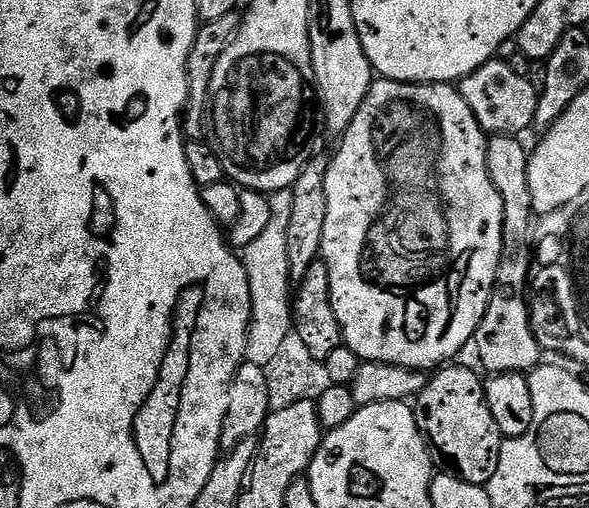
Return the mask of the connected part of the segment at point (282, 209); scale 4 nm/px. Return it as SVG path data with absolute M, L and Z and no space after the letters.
M292 189L275 190L269 194L271 220L267 220L267 228L263 228L259 240L243 250L247 284L251 288L251 320L245 341L245 361L263 367L278 355L279 348L293 330L291 279L287 260L287 228L291 228L292 199Z

